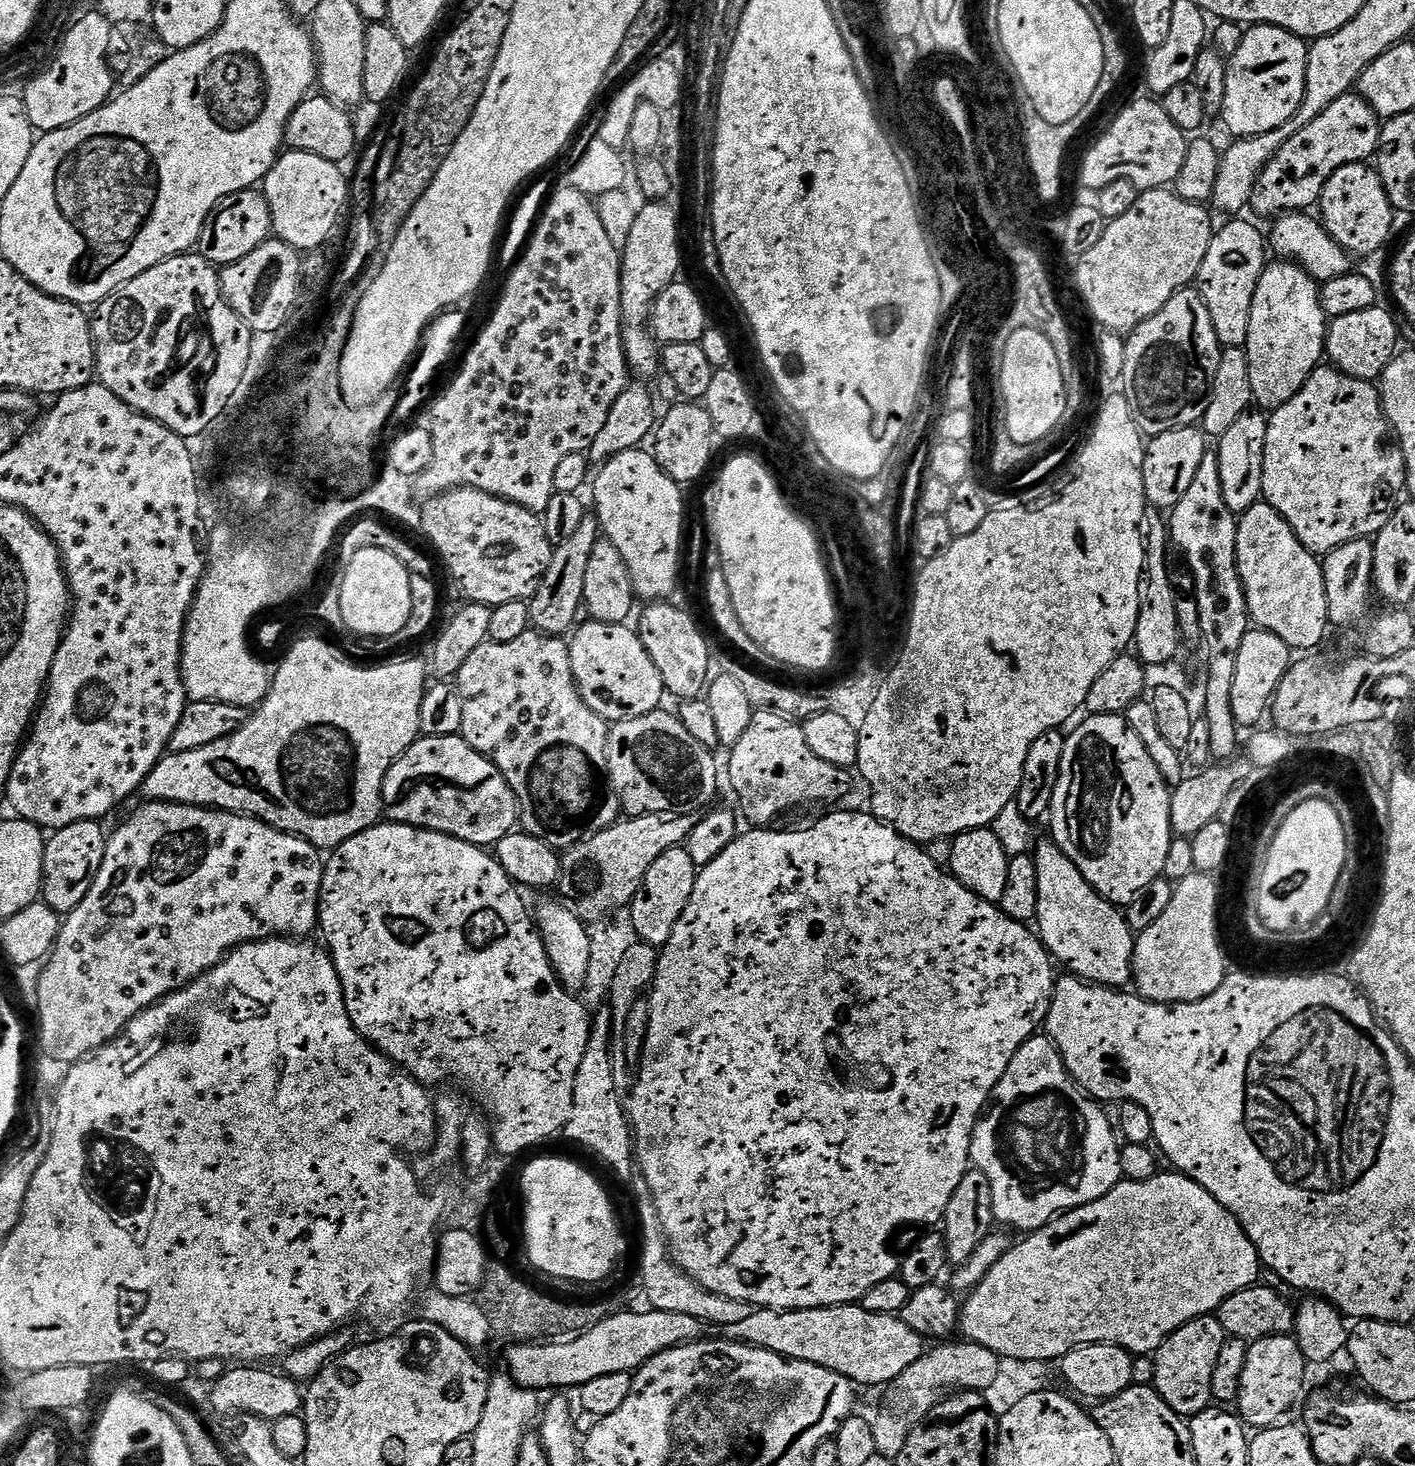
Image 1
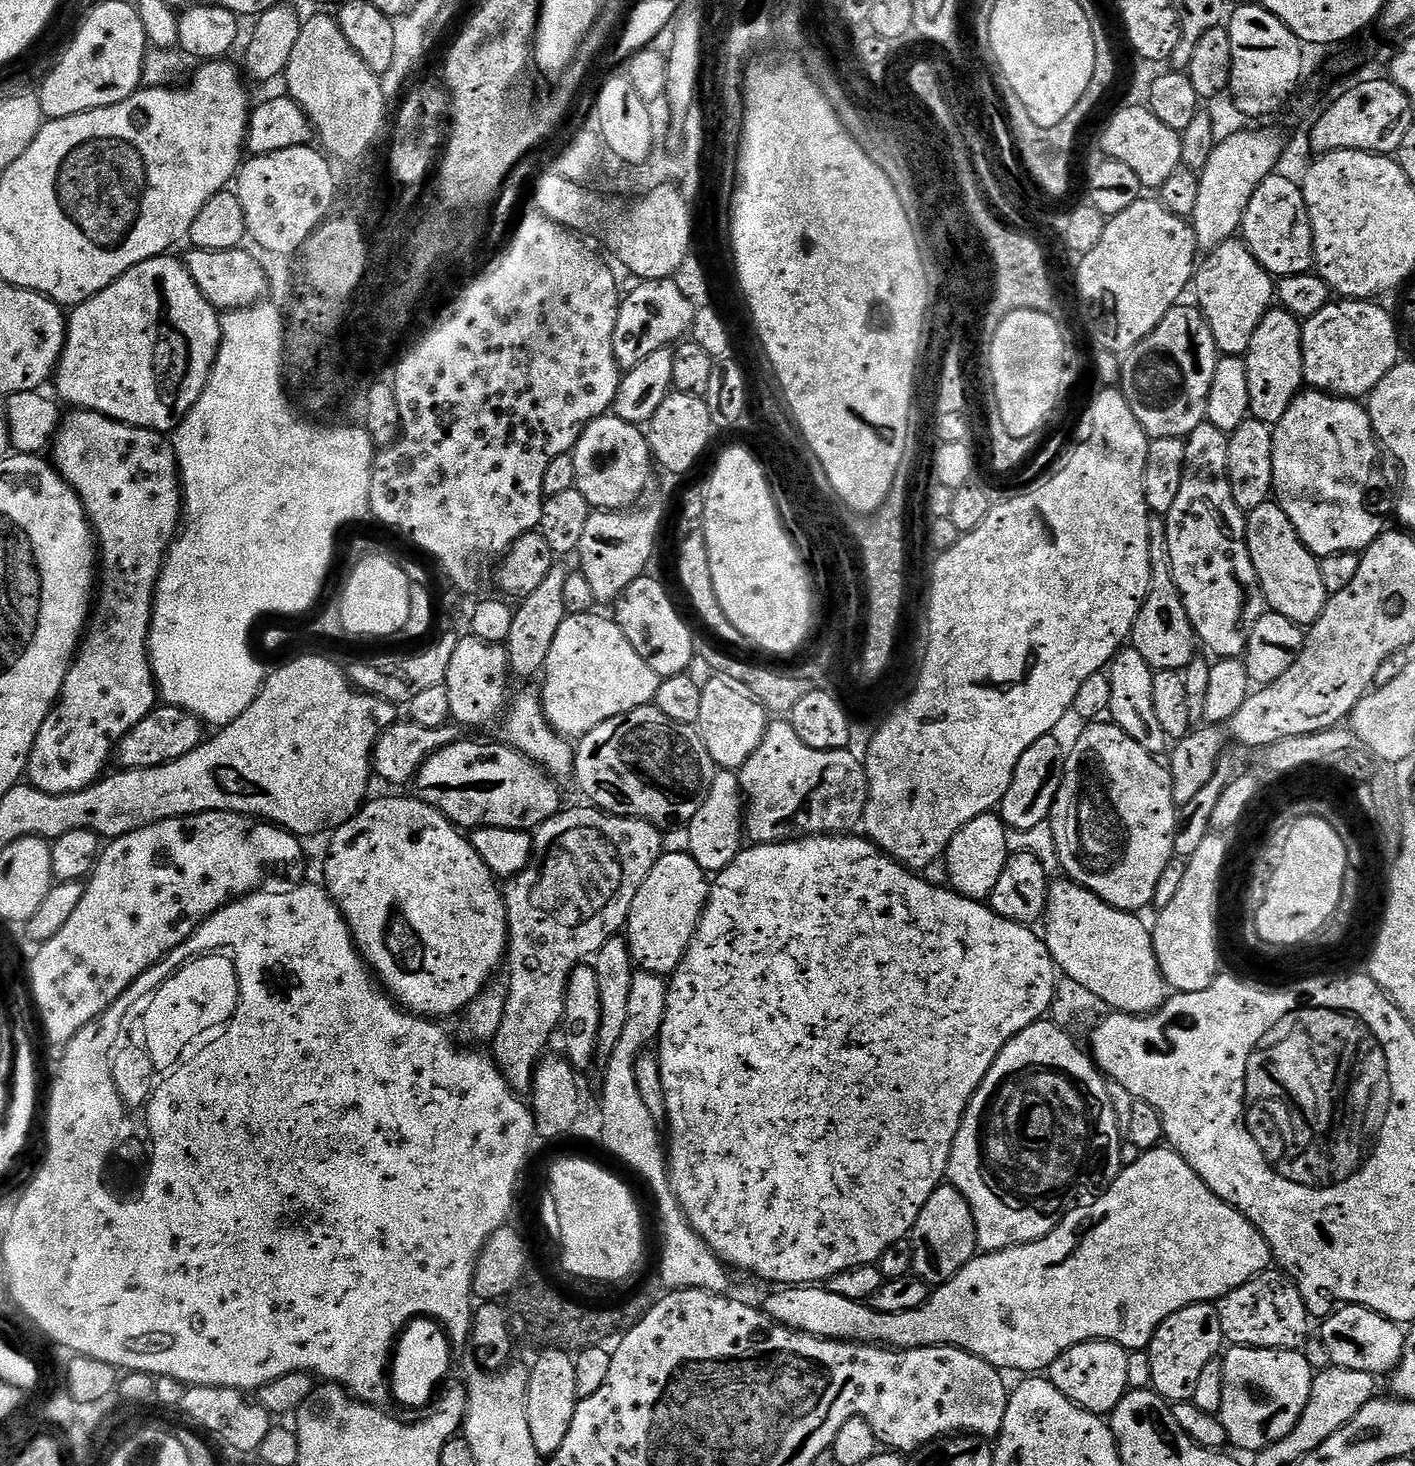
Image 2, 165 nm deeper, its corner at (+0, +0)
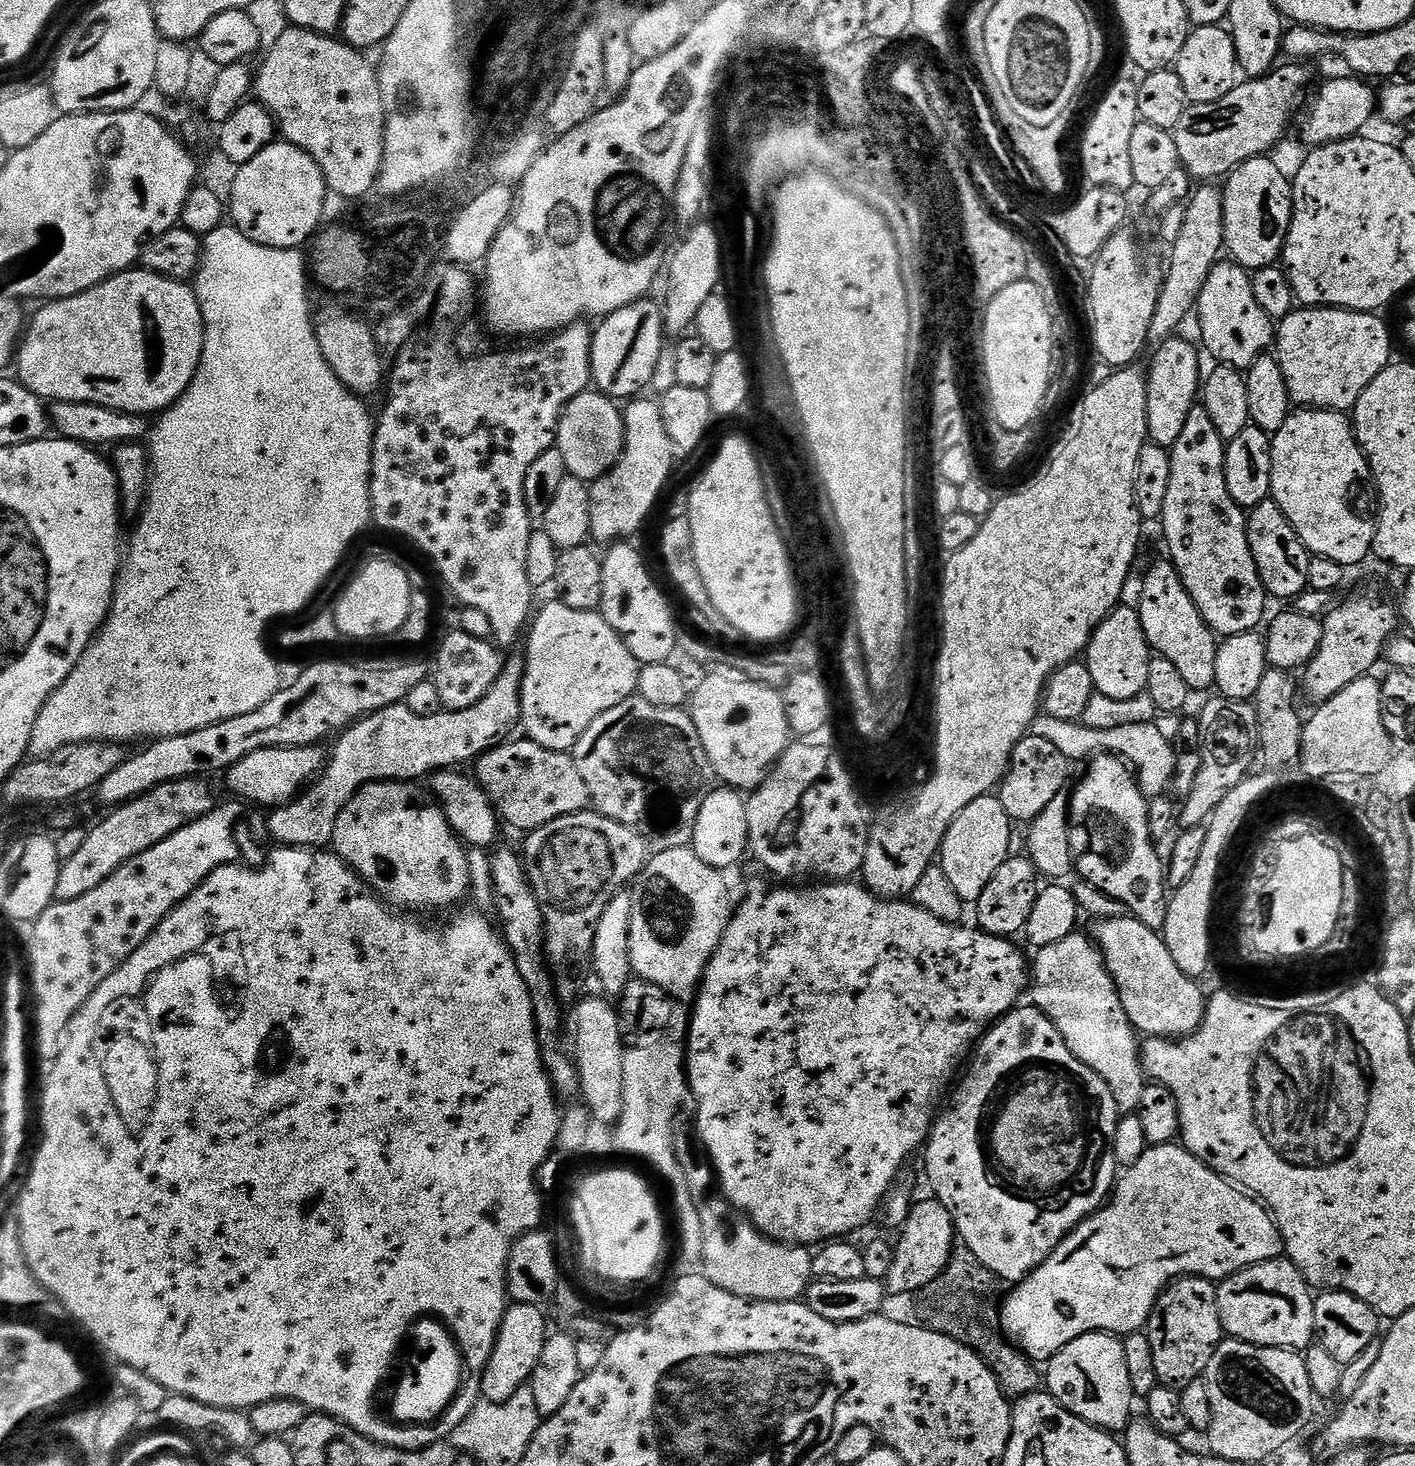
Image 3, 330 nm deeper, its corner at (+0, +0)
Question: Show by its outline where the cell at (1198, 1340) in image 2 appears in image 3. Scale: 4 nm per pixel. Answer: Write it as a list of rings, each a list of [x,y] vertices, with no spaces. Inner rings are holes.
[[[1182,1276],[1172,1281],[1156,1299],[1146,1325],[1150,1350],[1154,1350],[1156,1379],[1163,1387],[1182,1390],[1201,1379],[1214,1358],[1214,1350],[1226,1333],[1218,1318],[1217,1285],[1200,1276]]]

